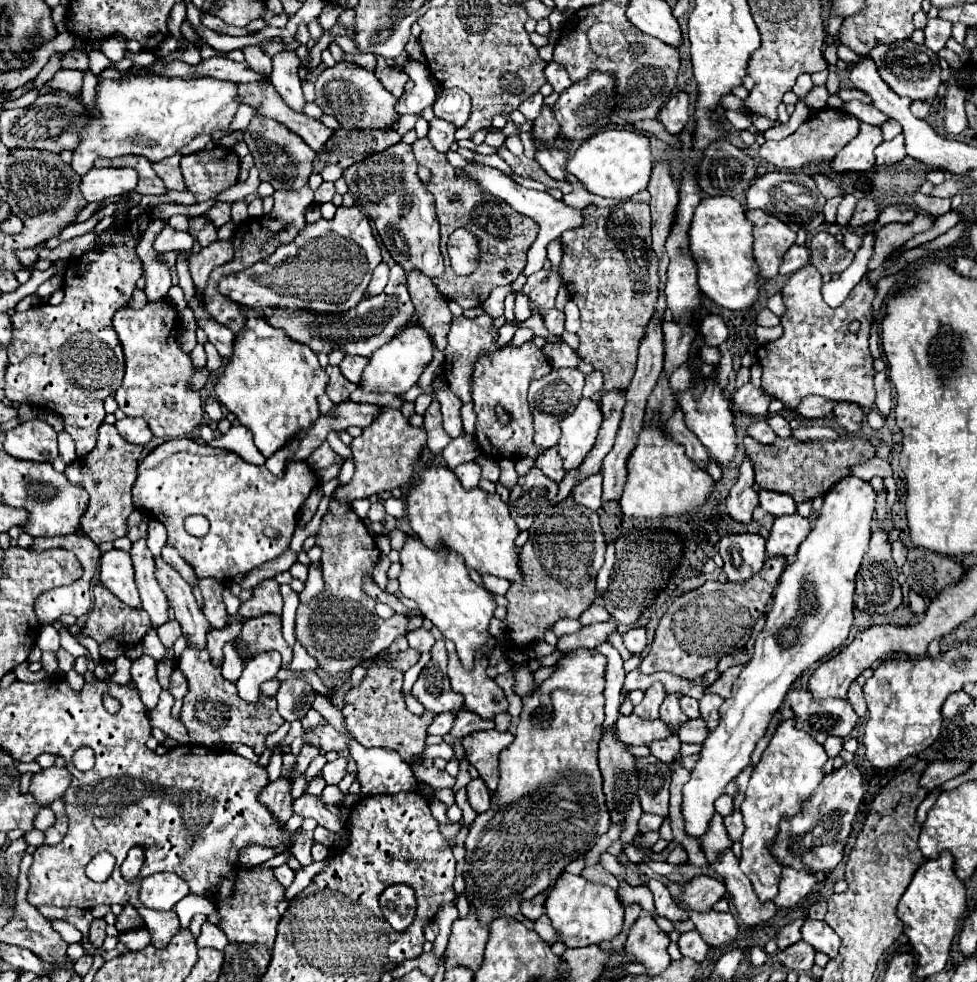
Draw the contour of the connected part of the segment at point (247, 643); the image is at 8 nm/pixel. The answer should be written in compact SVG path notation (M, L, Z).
M258 616L244 620L242 632L236 638L240 656L252 656L258 652L278 650L282 654L282 668L288 668L292 660L292 648L282 638L278 616Z

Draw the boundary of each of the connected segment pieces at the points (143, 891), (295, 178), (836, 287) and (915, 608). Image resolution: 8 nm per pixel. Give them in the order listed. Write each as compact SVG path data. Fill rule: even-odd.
M162 872L146 876L140 884L140 902L146 908L168 911L188 894L188 886L174 874ZM154 890L154 894L152 894Z
M256 114L250 120L248 128L242 130L242 136L250 148L250 154L254 156L254 166L260 170L260 180L270 182L274 190L280 188L298 190L308 182L312 174L314 150L310 150L310 146L298 134L290 132L284 124L278 124L276 120L270 120L262 114Z
M866 234L862 248L854 256L854 262L838 278L832 278L830 282L826 282L822 286L822 298L828 306L832 306L832 308L840 306L848 298L850 290L868 272L866 266L868 266L868 260L870 260L870 244L874 244L874 238L872 238L872 234Z
M910 590L910 592L908 592L908 598L910 598L910 608L912 608L912 612L922 618L924 612L926 612L926 604L924 604L922 596L918 596L914 590Z

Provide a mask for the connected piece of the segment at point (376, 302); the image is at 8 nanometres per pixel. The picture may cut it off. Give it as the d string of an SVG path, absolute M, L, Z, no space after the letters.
M394 264L390 268L390 280L382 294L374 298L364 298L356 308L350 312L342 312L338 316L310 316L304 312L304 316L294 316L292 312L282 312L280 308L274 310L274 314L268 318L268 322L276 328L282 328L288 332L290 338L310 346L314 352L332 352L342 350L344 354L358 354L358 356L372 356L374 350L378 350L382 344L386 344L400 328L404 328L414 316L414 304L410 300L408 288L406 288L406 274L404 268Z

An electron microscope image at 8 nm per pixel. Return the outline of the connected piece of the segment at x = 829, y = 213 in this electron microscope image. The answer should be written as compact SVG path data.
M838 196L836 198L827 200L823 210L824 222L828 222L828 223L835 222L837 208L841 201L842 201L842 196Z

